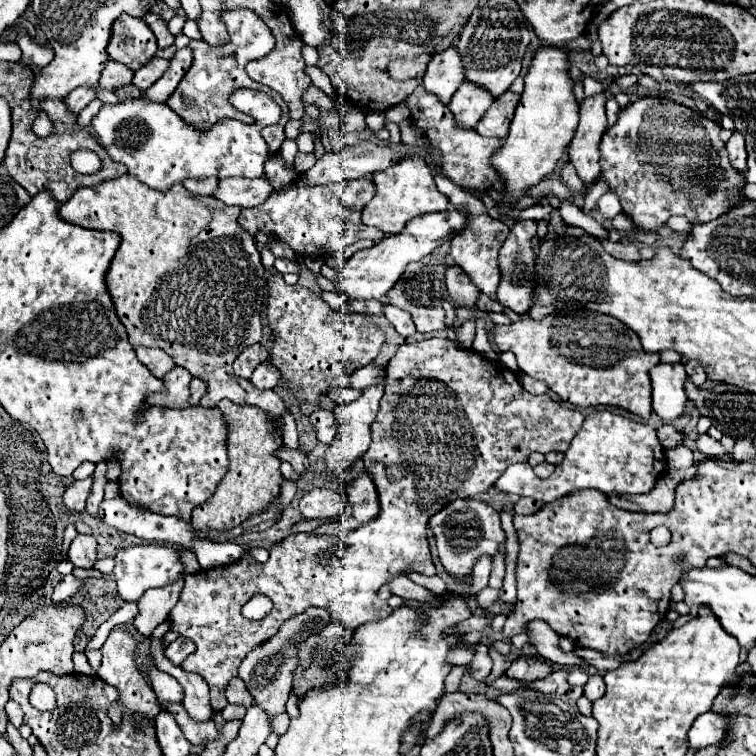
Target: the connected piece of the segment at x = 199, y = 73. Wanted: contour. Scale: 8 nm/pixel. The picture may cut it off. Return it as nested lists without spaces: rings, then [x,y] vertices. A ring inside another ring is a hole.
[[[239,7],[235,9],[235,35],[229,35],[229,43],[225,45],[215,45],[213,47],[213,61],[203,61],[203,47],[211,47],[209,43],[205,43],[203,39],[193,39],[189,43],[191,51],[193,51],[193,65],[191,69],[185,73],[183,81],[179,83],[179,87],[175,89],[175,93],[169,97],[169,107],[181,115],[183,119],[187,119],[187,123],[195,125],[195,127],[209,127],[211,123],[217,123],[217,119],[223,119],[223,117],[233,117],[233,119],[239,119],[243,123],[255,123],[253,117],[237,111],[231,103],[229,103],[229,95],[235,91],[235,89],[241,89],[241,87],[247,87],[247,89],[257,89],[257,91],[263,91],[267,93],[279,107],[281,107],[281,119],[279,123],[275,125],[269,125],[269,127],[263,127],[263,139],[267,139],[267,145],[271,147],[271,153],[279,153],[279,147],[285,139],[285,133],[283,133],[283,127],[285,123],[289,121],[289,109],[287,105],[283,103],[281,95],[275,93],[273,89],[269,89],[267,85],[261,85],[261,83],[255,83],[249,79],[249,75],[245,73],[245,65],[251,61],[251,59],[261,59],[263,55],[267,55],[273,47],[275,47],[275,39],[269,31],[269,27],[263,23],[263,19],[251,11],[251,9],[245,9],[245,7]]]

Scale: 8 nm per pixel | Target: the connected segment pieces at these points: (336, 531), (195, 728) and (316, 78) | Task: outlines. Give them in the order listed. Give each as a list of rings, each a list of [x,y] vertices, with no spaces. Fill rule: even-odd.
[[[345,519],[345,521],[333,521],[333,523],[323,523],[319,525],[313,533],[315,535],[335,535],[335,537],[343,537],[349,531],[353,531],[353,527],[357,527],[359,523],[355,519]]]
[[[179,703],[167,705],[165,709],[175,715],[175,721],[179,723],[179,727],[183,727],[183,735],[187,735],[187,741],[191,741],[193,745],[207,745],[209,741],[215,741],[219,737],[219,731],[213,723],[195,723]]]
[[[307,65],[307,73],[309,73],[309,77],[311,77],[313,85],[317,85],[323,93],[327,93],[329,97],[333,97],[333,95],[335,95],[335,87],[333,87],[331,79],[329,79],[329,77],[319,69],[319,67],[309,67],[309,65]]]

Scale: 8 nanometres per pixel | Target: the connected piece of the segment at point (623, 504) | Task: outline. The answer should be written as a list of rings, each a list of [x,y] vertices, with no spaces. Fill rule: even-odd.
[[[697,465],[689,469],[669,469],[659,477],[659,483],[655,485],[655,491],[649,491],[647,495],[611,495],[609,501],[617,505],[619,509],[627,511],[643,511],[643,513],[669,513],[675,505],[675,487],[691,479],[691,475],[697,473]]]

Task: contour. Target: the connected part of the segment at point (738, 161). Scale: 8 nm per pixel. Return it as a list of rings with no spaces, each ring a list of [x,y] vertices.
[[[739,131],[733,133],[733,137],[727,141],[727,153],[729,153],[731,163],[739,171],[747,169],[747,151],[745,151],[745,137],[743,137],[743,133],[739,133]]]

